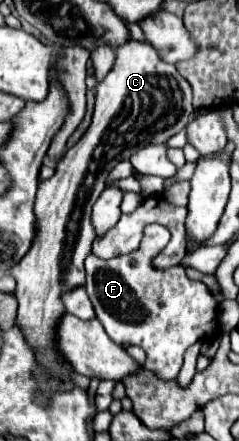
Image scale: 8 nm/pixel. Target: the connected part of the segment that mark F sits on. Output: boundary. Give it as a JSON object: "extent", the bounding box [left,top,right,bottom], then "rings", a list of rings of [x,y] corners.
{"extent":[85,224,219,380],"rings":[[[149,224],[137,252],[111,260],[101,260],[95,254],[85,258],[87,294],[105,332],[117,344],[141,346],[149,356],[149,366],[143,368],[157,374],[161,380],[177,378],[185,350],[195,342],[215,338],[219,332],[219,302],[209,288],[199,280],[187,278],[181,266],[167,270],[153,266],[151,260],[167,242],[169,230],[161,224]]]}

